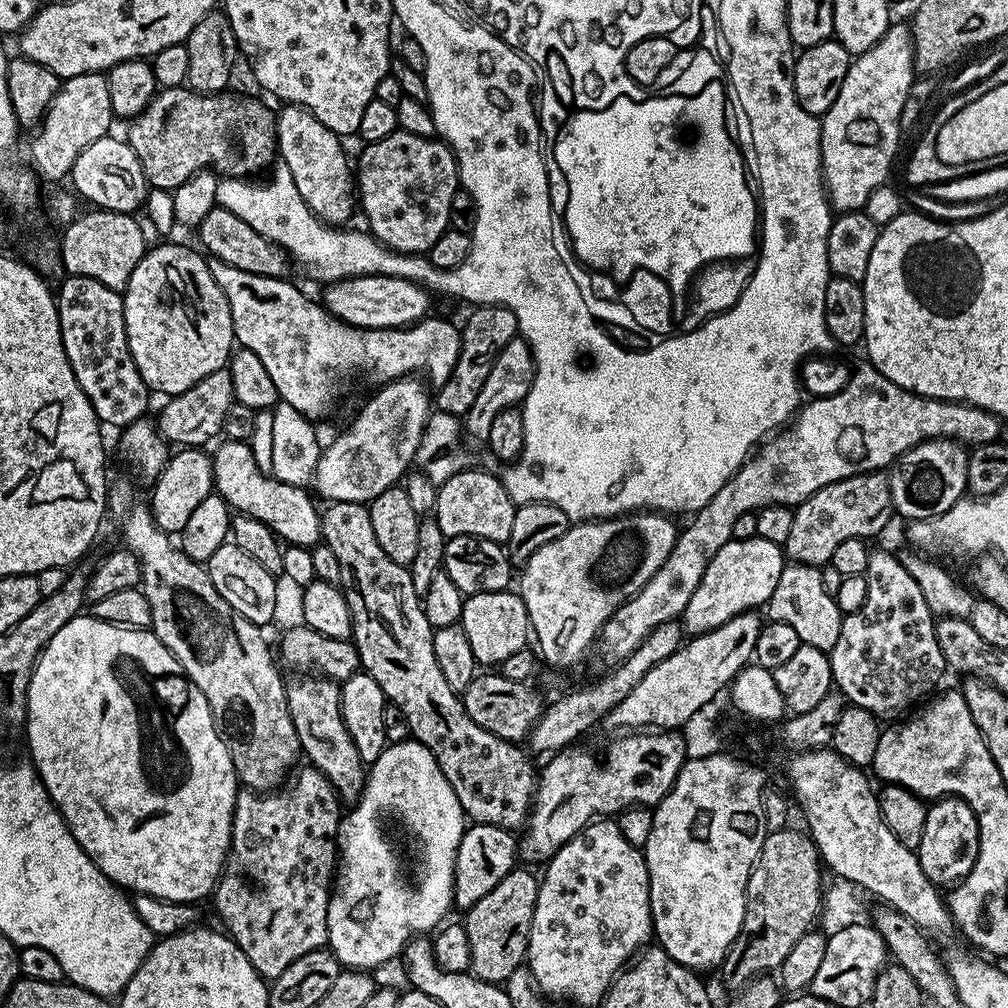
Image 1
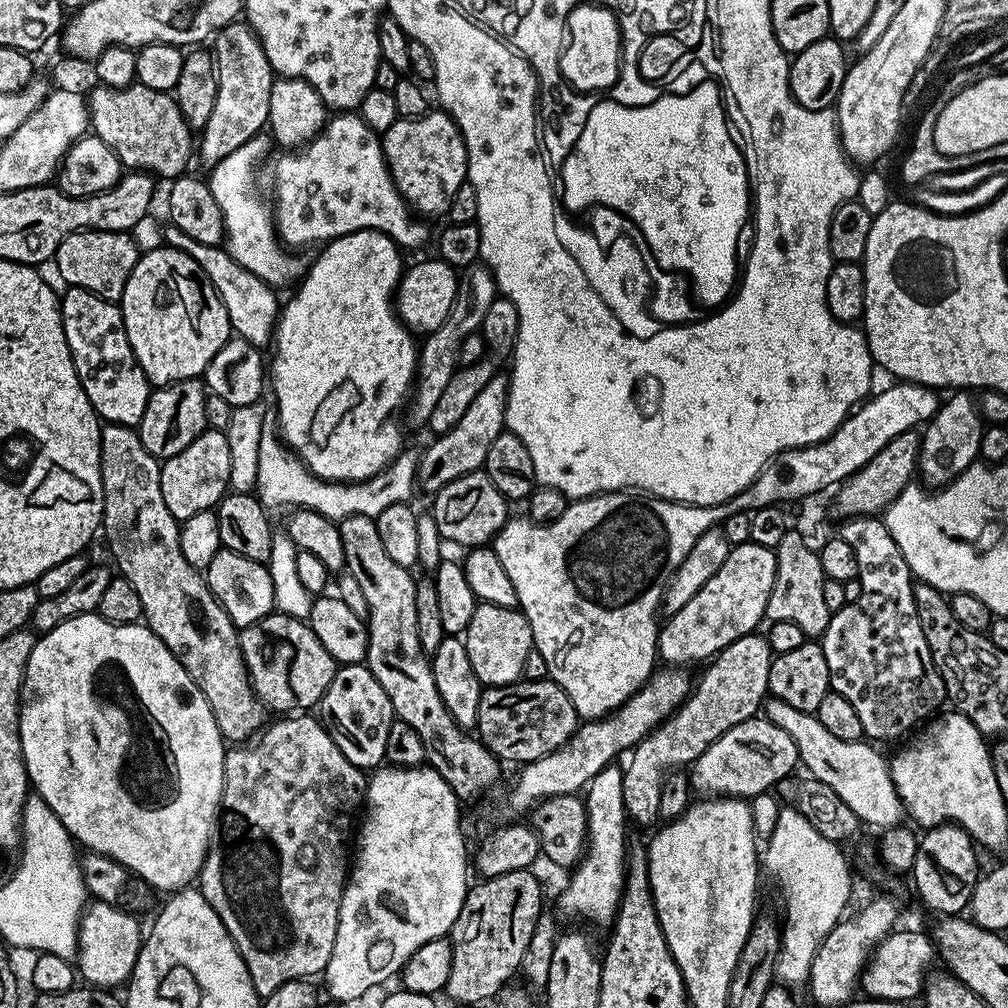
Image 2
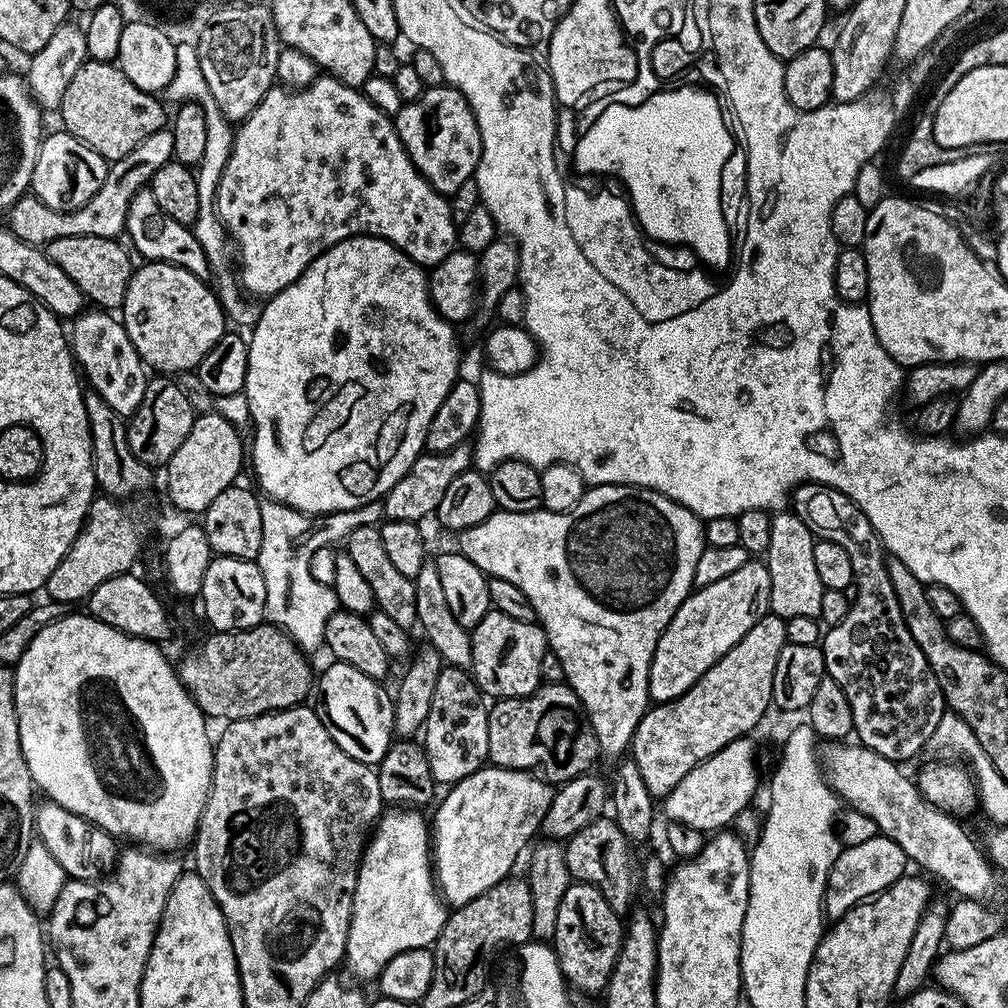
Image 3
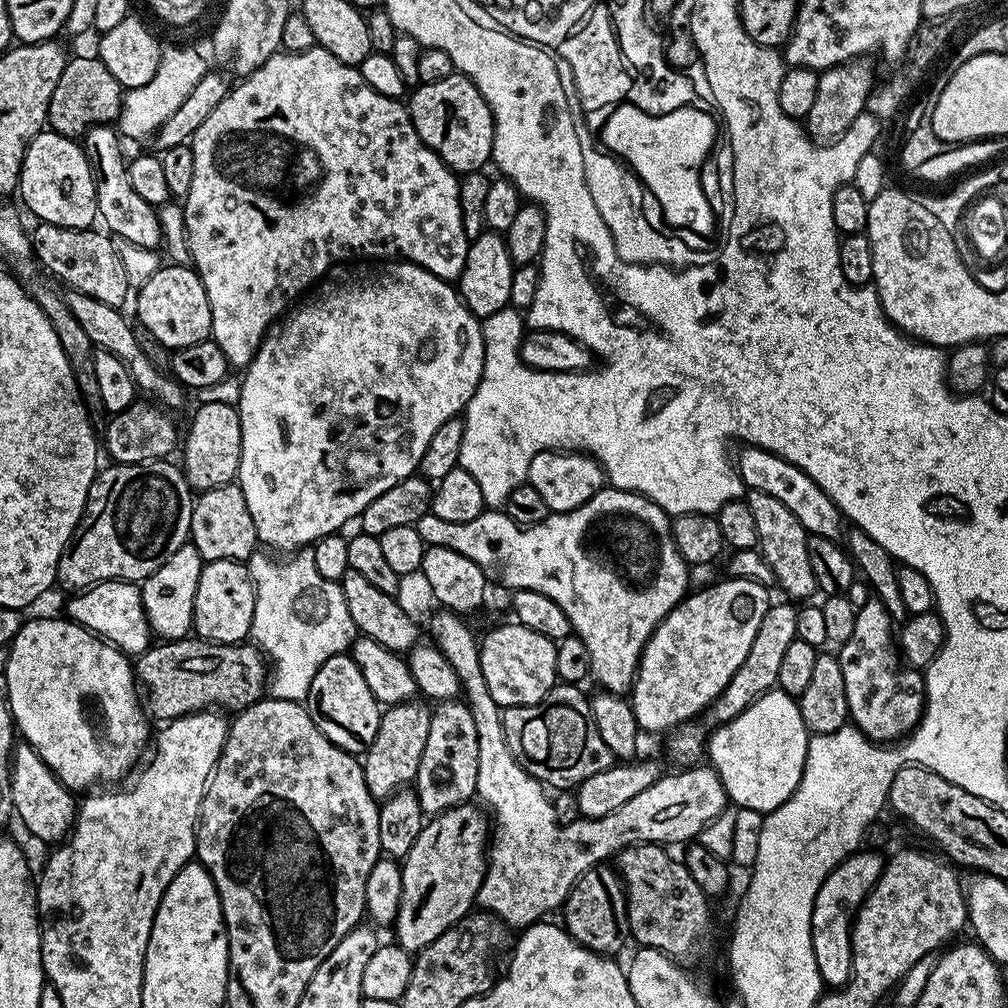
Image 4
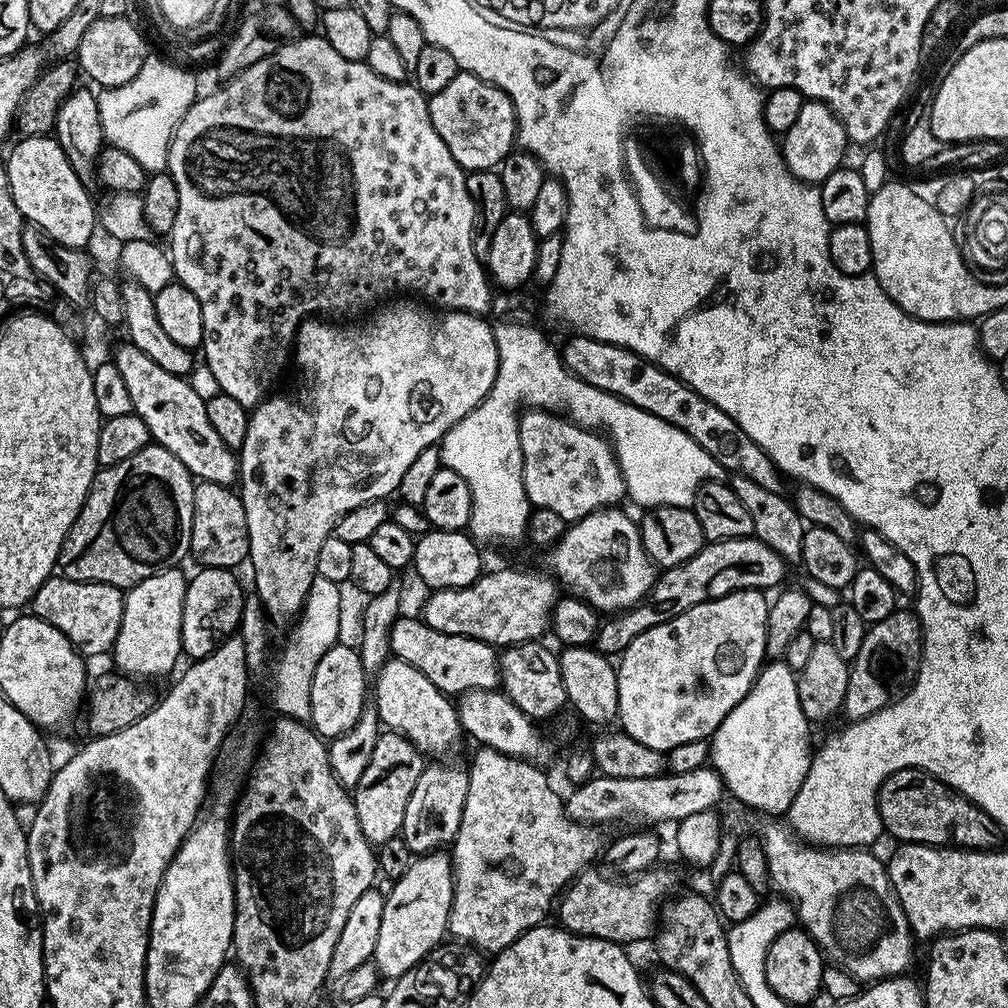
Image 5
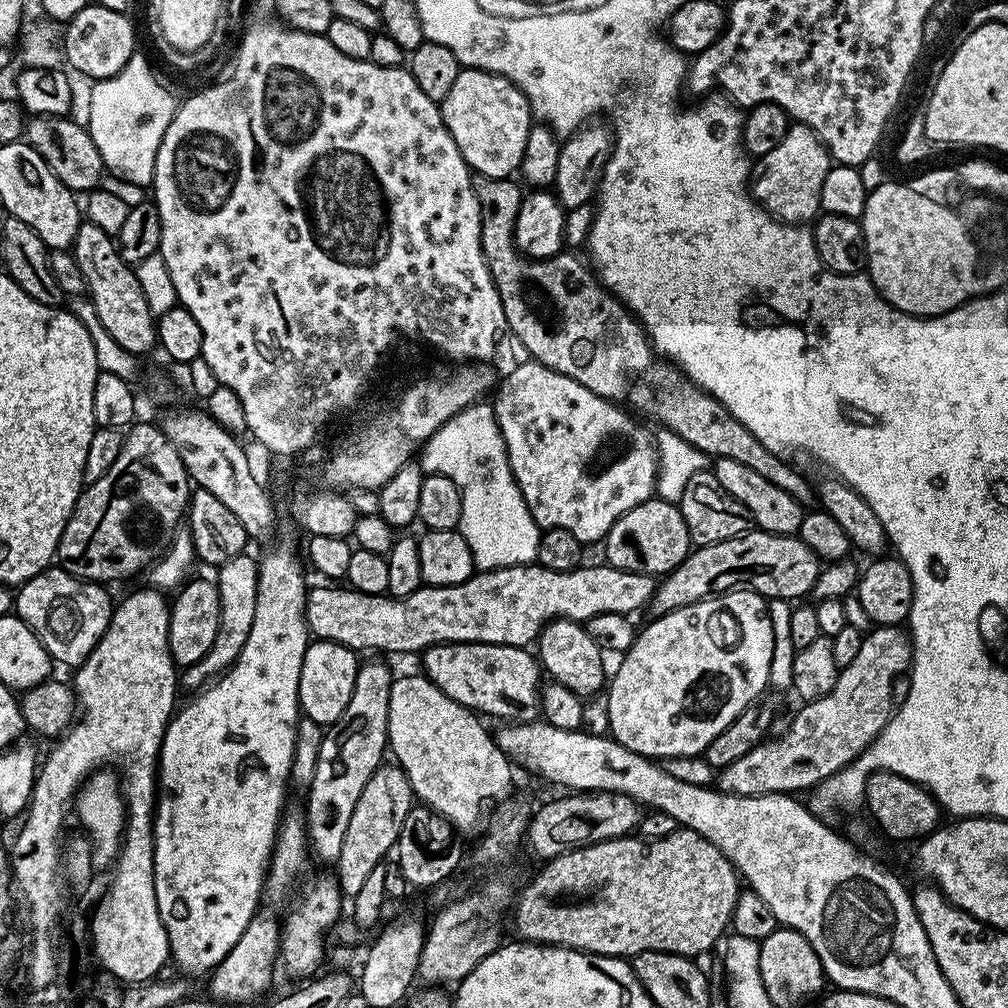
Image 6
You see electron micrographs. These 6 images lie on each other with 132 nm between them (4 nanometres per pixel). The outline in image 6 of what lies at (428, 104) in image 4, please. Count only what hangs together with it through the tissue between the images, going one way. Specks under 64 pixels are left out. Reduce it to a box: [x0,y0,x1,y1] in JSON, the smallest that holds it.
[439,67,534,178]

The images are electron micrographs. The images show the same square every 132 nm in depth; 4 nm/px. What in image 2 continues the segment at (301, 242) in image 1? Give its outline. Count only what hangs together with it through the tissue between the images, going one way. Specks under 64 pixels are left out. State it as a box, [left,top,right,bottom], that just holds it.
[207,134,306,290]

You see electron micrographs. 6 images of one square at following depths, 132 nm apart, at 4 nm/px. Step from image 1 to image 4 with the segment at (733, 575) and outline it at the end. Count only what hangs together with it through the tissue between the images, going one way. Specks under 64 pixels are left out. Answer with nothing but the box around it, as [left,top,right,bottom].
[630,578,770,734]

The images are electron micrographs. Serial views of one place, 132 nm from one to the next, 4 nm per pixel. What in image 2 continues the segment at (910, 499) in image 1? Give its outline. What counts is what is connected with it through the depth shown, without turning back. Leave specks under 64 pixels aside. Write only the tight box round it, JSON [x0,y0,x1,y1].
[918,390,986,489]

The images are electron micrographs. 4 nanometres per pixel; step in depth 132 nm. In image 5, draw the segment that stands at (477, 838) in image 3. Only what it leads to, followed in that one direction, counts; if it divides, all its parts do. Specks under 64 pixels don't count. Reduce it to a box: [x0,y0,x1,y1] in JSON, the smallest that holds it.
[374,850,452,978]

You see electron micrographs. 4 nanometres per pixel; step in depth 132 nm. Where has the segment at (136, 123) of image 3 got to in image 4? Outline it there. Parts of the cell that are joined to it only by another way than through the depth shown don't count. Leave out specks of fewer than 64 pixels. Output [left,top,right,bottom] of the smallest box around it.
[46,55,124,138]

